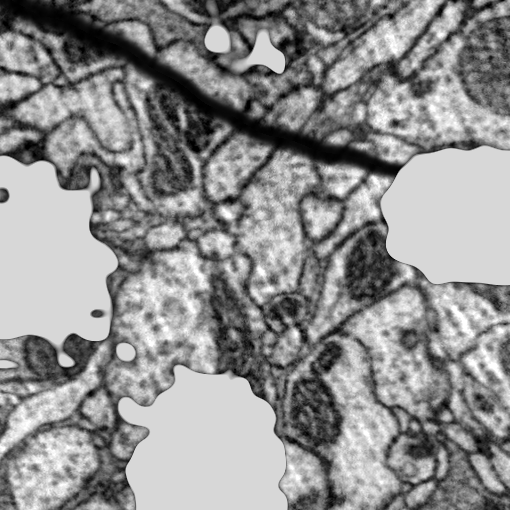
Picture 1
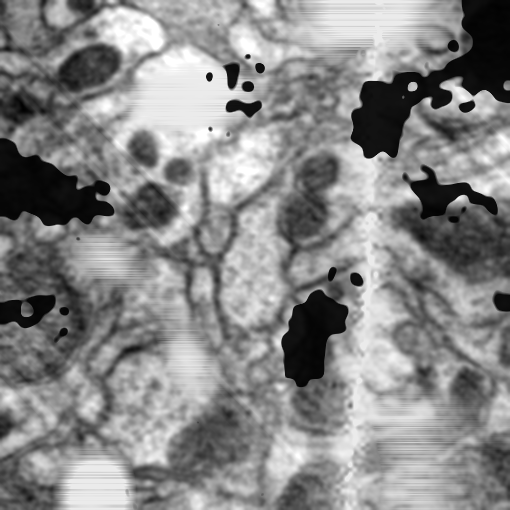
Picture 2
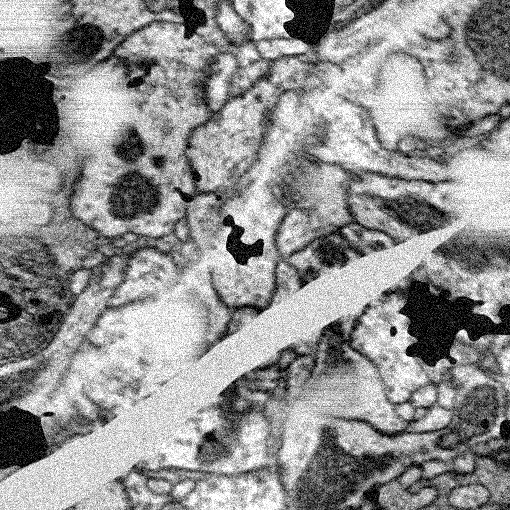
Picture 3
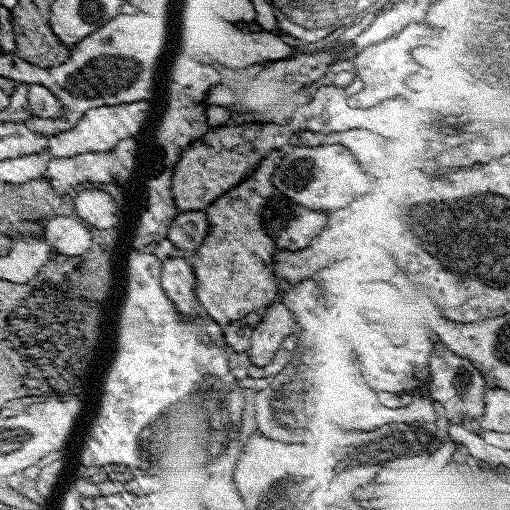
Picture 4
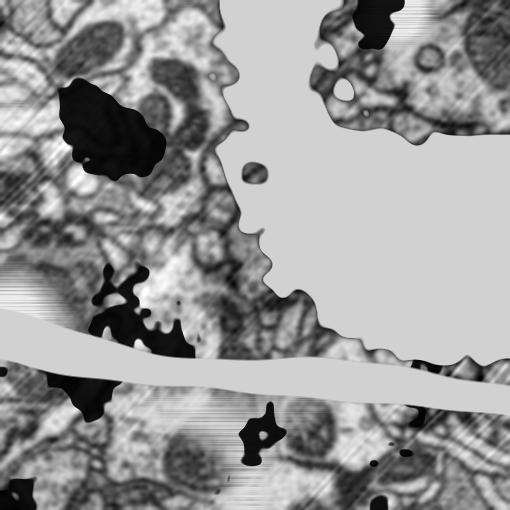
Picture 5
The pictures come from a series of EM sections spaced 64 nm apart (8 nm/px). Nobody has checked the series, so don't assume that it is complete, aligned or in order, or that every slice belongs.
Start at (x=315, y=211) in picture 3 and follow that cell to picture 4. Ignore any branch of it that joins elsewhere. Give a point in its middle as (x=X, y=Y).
(x=341, y=241)

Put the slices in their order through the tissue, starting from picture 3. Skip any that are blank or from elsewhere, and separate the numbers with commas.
3, 2, 4, 5, 1

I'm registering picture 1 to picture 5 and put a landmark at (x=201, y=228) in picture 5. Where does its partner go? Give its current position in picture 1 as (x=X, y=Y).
(x=204, y=232)

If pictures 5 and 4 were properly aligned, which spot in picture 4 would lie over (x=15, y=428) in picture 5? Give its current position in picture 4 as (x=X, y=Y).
(x=42, y=430)

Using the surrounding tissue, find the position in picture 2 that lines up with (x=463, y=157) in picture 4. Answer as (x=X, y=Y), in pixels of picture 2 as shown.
(x=468, y=161)

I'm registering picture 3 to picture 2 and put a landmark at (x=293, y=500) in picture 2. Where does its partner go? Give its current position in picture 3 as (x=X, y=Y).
(x=304, y=492)

